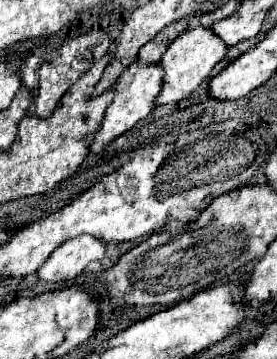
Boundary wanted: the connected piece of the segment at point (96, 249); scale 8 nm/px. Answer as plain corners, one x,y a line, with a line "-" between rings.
93,235
75,237
53,251
47,263
37,271
41,281
69,281
75,279
91,261
101,261
105,243

